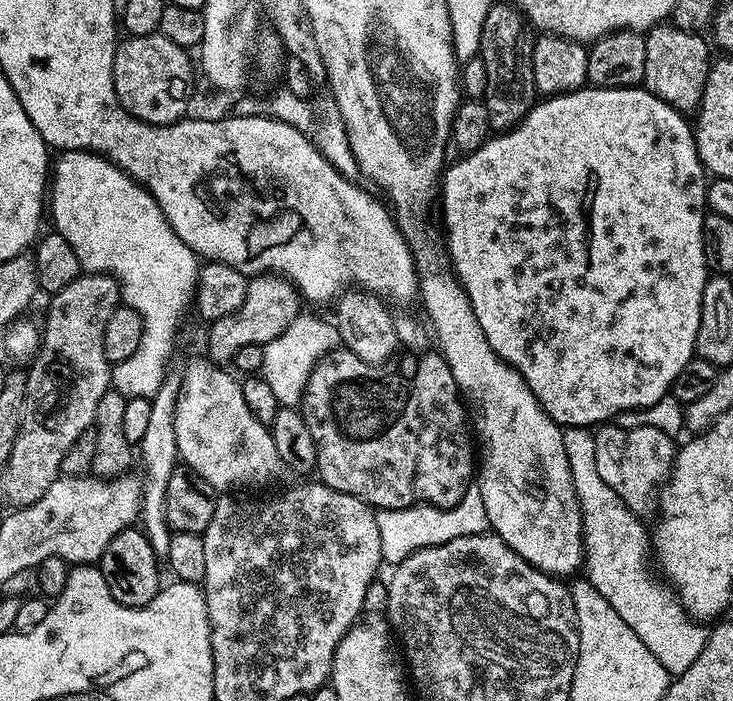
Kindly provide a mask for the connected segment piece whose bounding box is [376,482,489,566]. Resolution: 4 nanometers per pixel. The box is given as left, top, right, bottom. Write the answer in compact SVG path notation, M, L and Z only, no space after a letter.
M479 483L468 485L466 494L452 508L436 508L432 504L412 504L408 508L381 508L376 512L380 559L385 565L400 564L420 548L433 548L463 536L482 536L489 531L486 506L482 506Z

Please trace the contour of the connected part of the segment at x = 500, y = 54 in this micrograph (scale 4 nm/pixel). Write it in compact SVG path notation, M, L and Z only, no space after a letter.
M497 2L490 6L486 22L482 22L482 42L478 55L486 62L486 90L482 103L486 106L493 130L516 127L524 115L537 103L538 93L534 82L532 46L534 32L525 15L515 3Z

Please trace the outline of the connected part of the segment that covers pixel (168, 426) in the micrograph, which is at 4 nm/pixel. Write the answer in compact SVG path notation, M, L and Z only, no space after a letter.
M168 374L164 377L158 394L151 399L150 426L146 434L142 434L138 445L138 460L144 463L144 482L139 485L140 512L139 523L142 525L144 537L150 542L157 561L167 561L170 554L170 538L172 529L166 522L166 482L170 482L170 474L178 467L178 453L174 438L174 410L180 393L181 377Z

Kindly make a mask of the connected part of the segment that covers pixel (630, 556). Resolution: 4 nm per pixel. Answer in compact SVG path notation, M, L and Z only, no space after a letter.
M565 427L563 446L567 462L570 464L571 481L574 482L580 517L583 520L584 563L582 566L584 574L588 576L589 587L602 594L606 602L609 602L618 616L622 618L622 622L630 627L630 630L633 630L642 642L646 643L647 649L658 658L658 662L668 671L669 675L677 676L684 673L690 668L694 659L701 654L702 647L707 640L707 629L699 621L689 617L683 604L680 603L676 590L664 581L658 572L657 574L654 572L654 550L649 531L647 534L643 526L645 523L633 515L598 474L595 435L588 428Z

